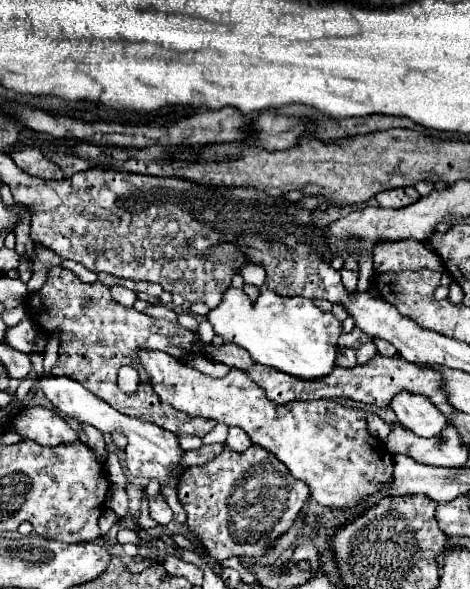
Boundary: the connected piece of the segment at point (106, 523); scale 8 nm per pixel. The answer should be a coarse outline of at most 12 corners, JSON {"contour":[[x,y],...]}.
{"contour":[[105,508],[98,521],[100,534],[106,536],[118,520],[114,510]]}

